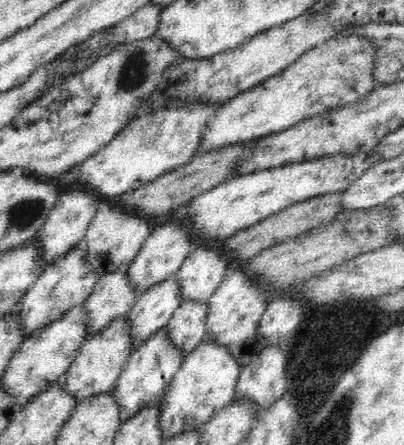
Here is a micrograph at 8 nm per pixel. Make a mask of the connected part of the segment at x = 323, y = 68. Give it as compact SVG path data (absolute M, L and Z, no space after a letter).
M355 33L329 38L328 41L306 51L306 54L303 54L291 66L282 70L280 75L276 74L274 77L267 78L254 88L241 92L236 98L220 106L202 129L201 143L197 152L208 152L224 148L224 146L232 146L233 143L259 140L266 135L289 129L307 118L316 117L320 113L336 109L338 106L346 106L366 98L377 86L376 79L372 74L374 57L375 46L369 38L360 38Z

